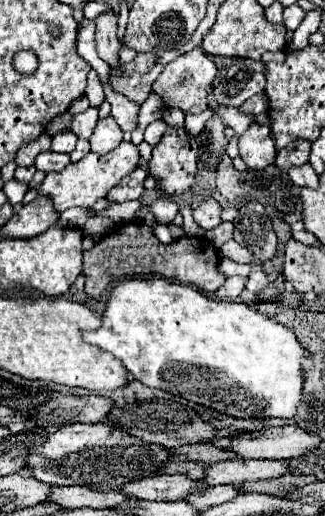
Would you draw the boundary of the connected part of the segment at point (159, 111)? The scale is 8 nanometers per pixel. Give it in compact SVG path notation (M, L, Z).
M150 93L148 99L140 105L140 111L138 111L136 129L132 131L132 143L134 143L134 145L140 145L140 141L142 141L142 133L144 133L144 129L146 129L146 125L148 125L150 121L154 121L154 119L162 119L164 109L166 109L166 105L164 105L162 97L156 95L156 93Z

